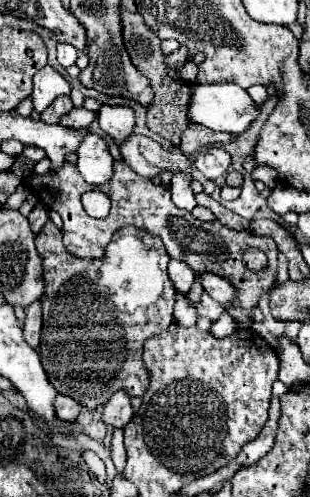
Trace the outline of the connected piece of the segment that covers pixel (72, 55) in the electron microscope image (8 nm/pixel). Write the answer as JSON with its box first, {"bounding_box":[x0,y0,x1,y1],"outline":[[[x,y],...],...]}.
{"bounding_box":[57,43,77,67],"outline":[[[59,43],[59,45],[57,45],[57,61],[59,61],[63,67],[75,65],[75,61],[77,61],[77,49],[73,49],[73,45]]]}

